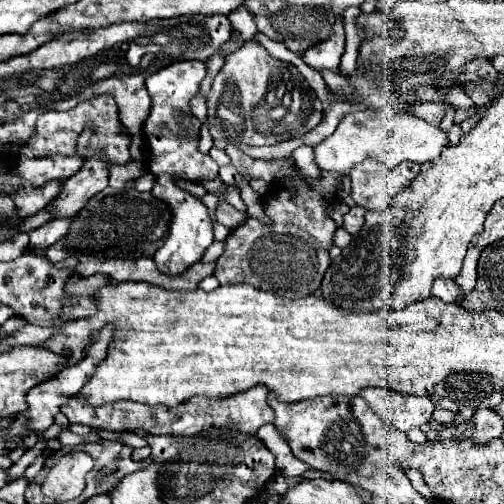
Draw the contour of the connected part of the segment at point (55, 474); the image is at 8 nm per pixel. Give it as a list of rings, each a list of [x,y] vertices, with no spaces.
[[[70,452],[63,456],[42,483],[42,493],[64,503],[76,499],[84,489],[84,477],[94,467],[86,452]]]

